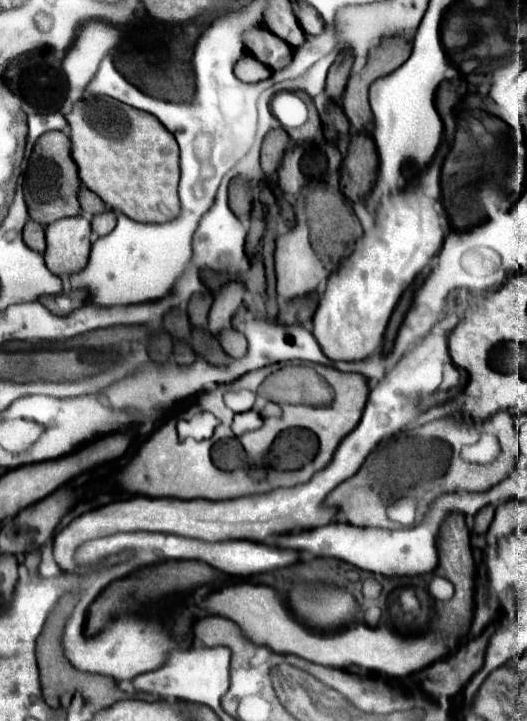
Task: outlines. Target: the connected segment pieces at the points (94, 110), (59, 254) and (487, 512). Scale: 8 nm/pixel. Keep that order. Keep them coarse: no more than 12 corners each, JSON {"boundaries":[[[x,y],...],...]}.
{"boundaries":[[[111,97],[65,115],[81,183],[141,223],[179,213],[179,147]],[[83,215],[47,225],[45,263],[61,277],[83,269],[91,223]],[[483,507],[475,515],[475,533],[487,533],[495,507]]]}

